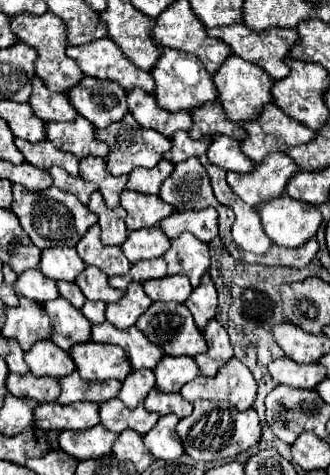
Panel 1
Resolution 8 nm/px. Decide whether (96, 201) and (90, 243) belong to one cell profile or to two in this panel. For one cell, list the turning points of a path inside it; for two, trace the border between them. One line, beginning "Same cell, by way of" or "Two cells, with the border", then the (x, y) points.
Two cells, with the border (98, 223), (100, 226), (101, 240), (107, 246), (121, 247)

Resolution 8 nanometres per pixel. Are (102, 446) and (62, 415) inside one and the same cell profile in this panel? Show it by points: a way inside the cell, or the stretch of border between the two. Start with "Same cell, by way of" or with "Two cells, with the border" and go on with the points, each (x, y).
Two cells, with the border (60, 431), (83, 431), (88, 430), (89, 428), (92, 428), (93, 426), (96, 426), (100, 423)

